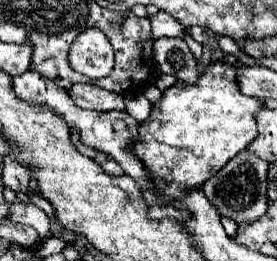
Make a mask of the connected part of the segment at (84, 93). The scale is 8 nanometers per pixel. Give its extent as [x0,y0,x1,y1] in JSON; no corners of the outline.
[67,85,125,111]

